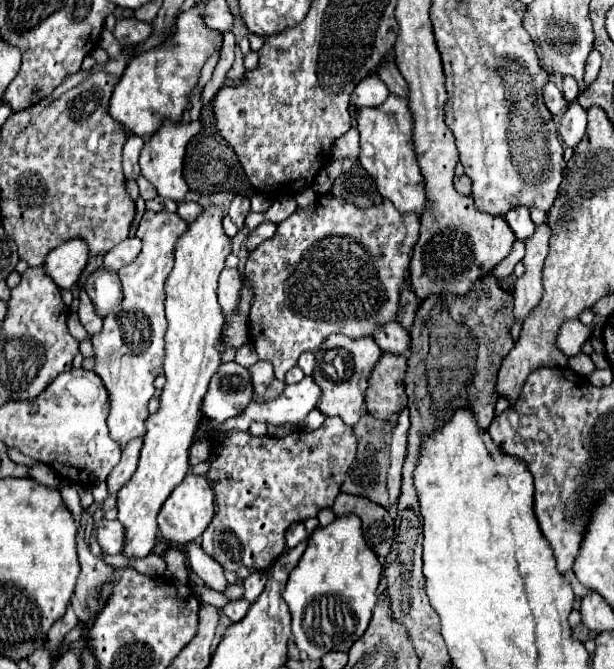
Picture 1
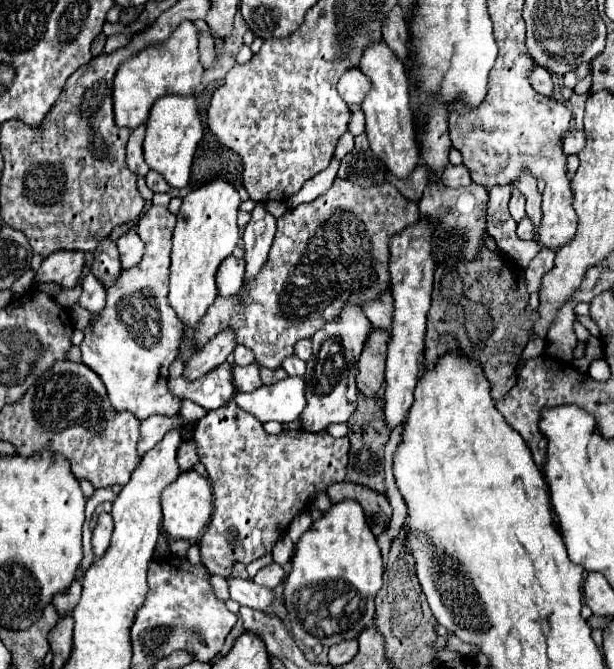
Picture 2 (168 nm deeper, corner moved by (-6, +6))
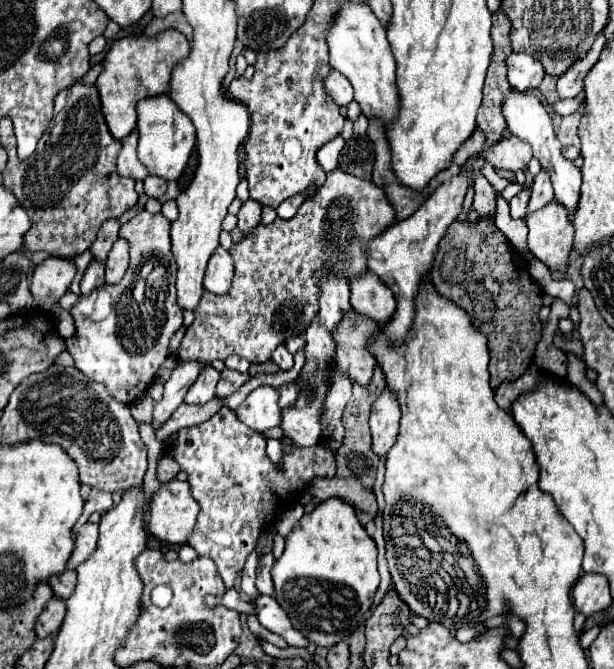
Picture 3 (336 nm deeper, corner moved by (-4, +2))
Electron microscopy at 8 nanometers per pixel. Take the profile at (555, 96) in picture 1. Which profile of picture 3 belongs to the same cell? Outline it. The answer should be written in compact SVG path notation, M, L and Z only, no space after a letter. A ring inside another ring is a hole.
M510 54L508 60L508 82L520 90L520 92L526 92L526 90L536 90L544 78L544 68L542 64L528 56L528 54Z

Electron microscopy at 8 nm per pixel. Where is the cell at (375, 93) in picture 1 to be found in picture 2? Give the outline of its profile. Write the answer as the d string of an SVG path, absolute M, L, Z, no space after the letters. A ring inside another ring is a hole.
M358 68L346 70L346 74L342 74L342 78L338 80L338 92L350 106L358 106L362 98L368 94L368 90L370 80Z

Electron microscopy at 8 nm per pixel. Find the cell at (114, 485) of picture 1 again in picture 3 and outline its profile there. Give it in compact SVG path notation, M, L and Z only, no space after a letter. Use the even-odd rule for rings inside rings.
M214 398L212 402L202 404L202 406L180 404L180 406L176 408L176 412L164 422L164 426L160 426L160 428L156 430L156 440L158 440L158 442L164 442L168 436L176 434L176 432L182 430L182 428L188 428L188 426L194 426L194 424L206 422L206 420L208 420L210 416L214 416L220 408L222 408L222 400L220 400L220 398Z

